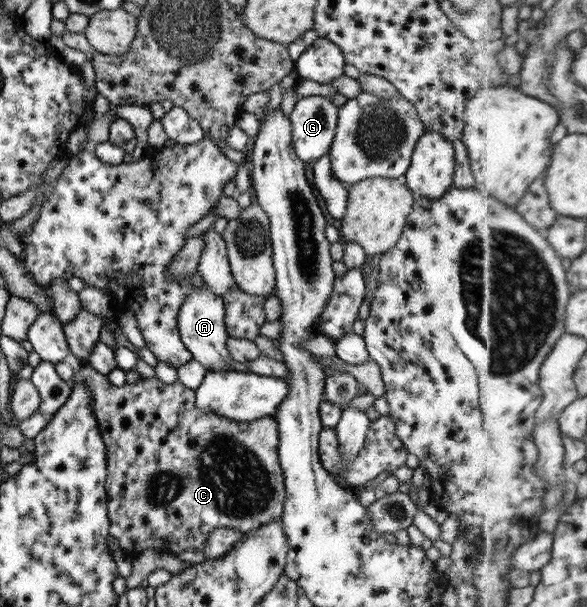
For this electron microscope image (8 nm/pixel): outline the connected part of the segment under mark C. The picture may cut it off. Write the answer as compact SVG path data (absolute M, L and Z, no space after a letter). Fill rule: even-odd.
M87 365L87 367L82 367L77 373L74 373L74 379L70 384L73 386L75 383L86 383L91 392L90 408L97 419L97 425L107 451L106 495L110 519L109 533L117 538L120 547L125 547L125 551L139 553L139 551L151 550L151 547L155 547L155 551L167 549L167 551L171 551L171 554L179 555L179 553L183 553L187 549L203 550L210 533L214 529L229 527L247 533L259 529L272 521L277 521L282 516L286 489L284 488L284 473L278 456L278 425L274 417L263 416L250 422L236 422L207 410L199 409L195 405L195 390L189 389L179 380L175 383L166 384L156 377L141 378L135 383L126 383L118 387L113 385L107 376L101 375L101 373Z

